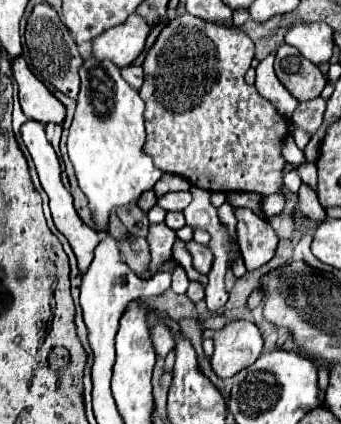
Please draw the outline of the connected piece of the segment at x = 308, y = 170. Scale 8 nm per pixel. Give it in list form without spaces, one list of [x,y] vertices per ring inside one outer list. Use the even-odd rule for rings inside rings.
[[[305,162],[299,166],[287,163],[283,169],[283,174],[285,175],[293,169],[297,170],[303,183],[309,185],[315,192],[317,192],[318,175],[315,163]]]

